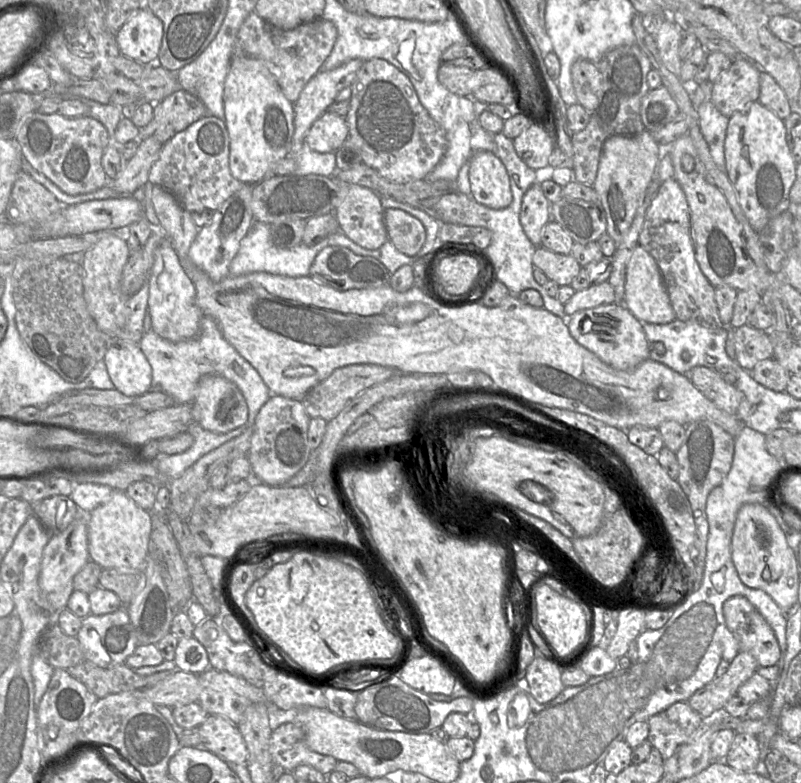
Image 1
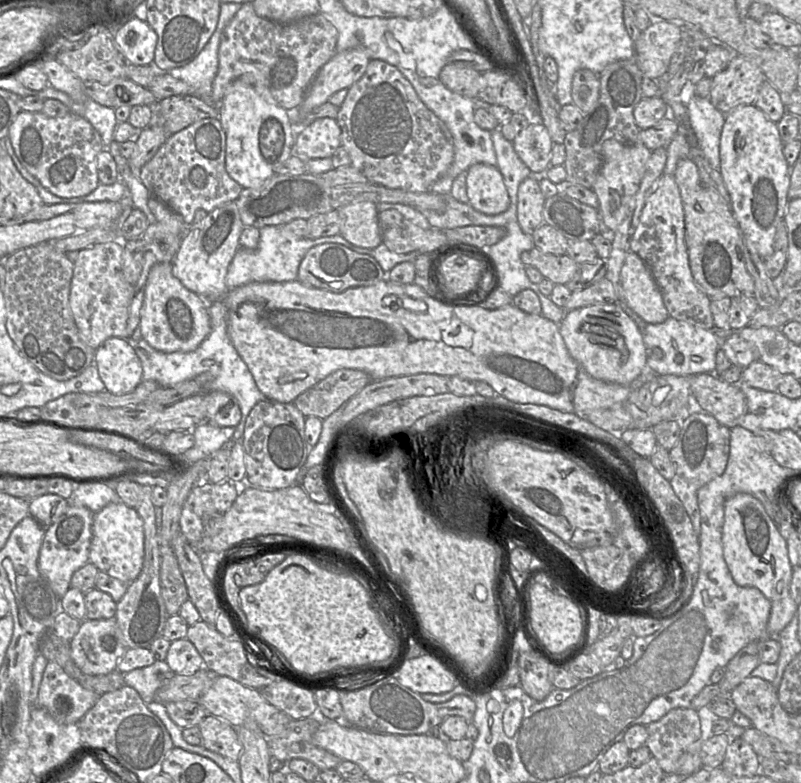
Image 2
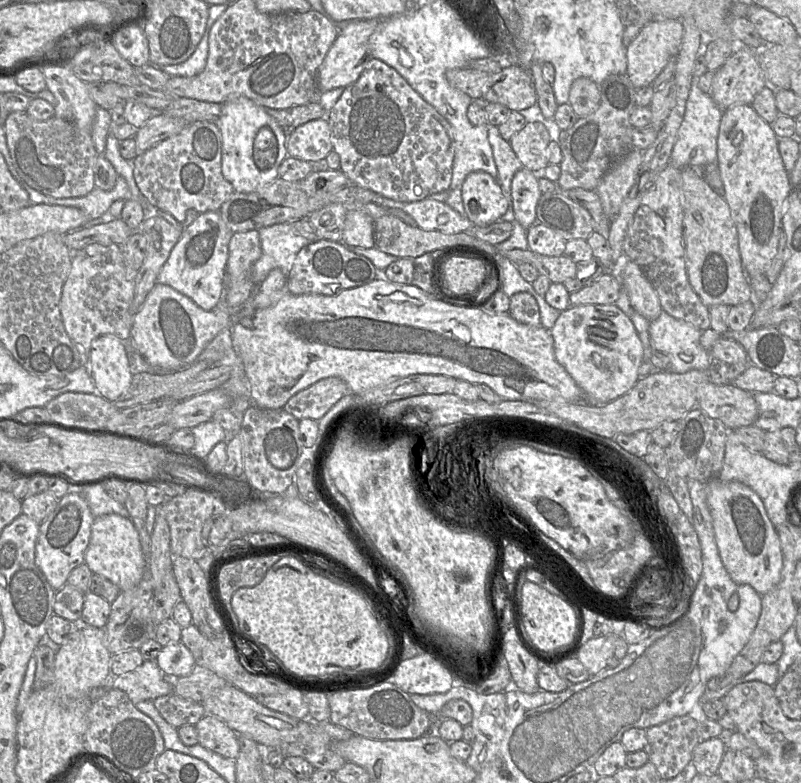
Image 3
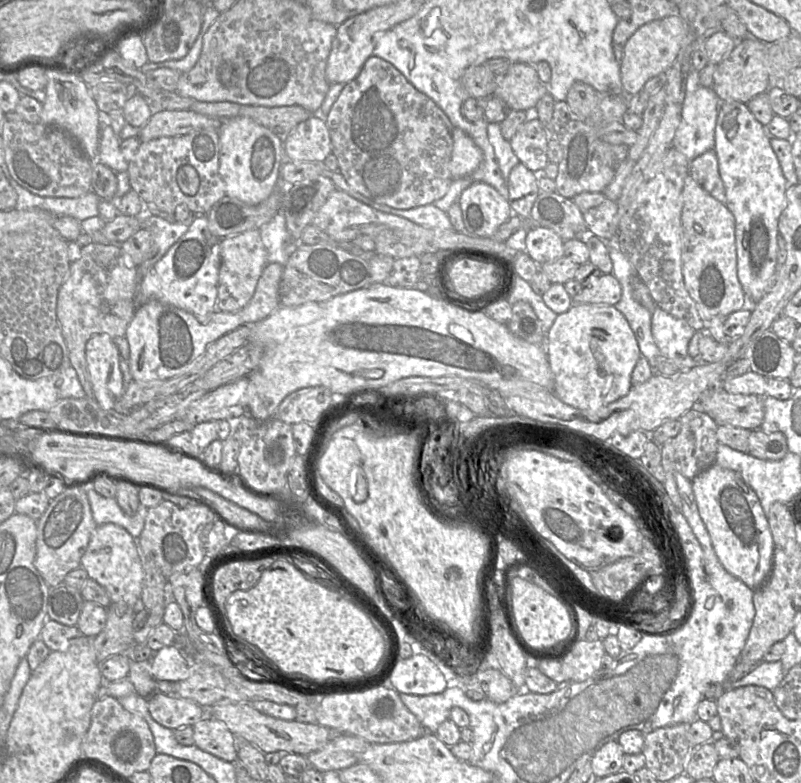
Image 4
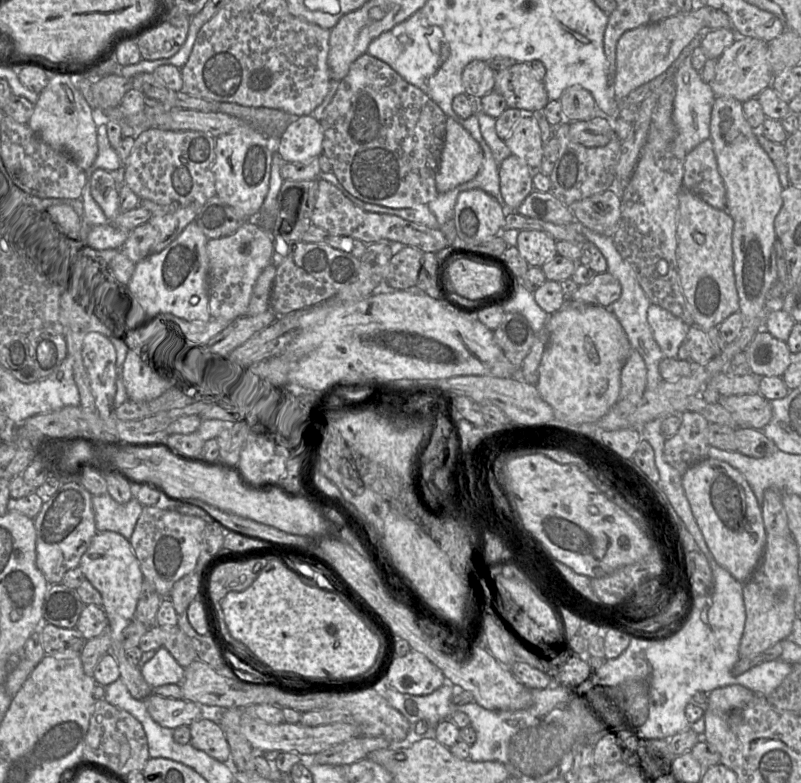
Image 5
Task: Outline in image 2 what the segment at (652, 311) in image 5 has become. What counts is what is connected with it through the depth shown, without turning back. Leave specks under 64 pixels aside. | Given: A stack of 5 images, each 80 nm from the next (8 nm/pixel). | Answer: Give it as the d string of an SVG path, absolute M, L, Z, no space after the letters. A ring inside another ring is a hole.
M669 316L664 322L647 324L643 330L643 342L647 348L647 368L658 375L694 376L701 373L714 373L716 354L721 348L721 335L717 329L703 329ZM659 347L664 352L660 360L651 357L651 349Z

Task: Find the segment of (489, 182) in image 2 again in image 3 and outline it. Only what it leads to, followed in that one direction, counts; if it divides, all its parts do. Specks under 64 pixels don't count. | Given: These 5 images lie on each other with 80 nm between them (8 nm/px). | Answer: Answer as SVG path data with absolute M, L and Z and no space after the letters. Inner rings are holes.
M485 171L471 172L461 190L465 214L475 226L493 224L508 210L508 200L500 184Z

